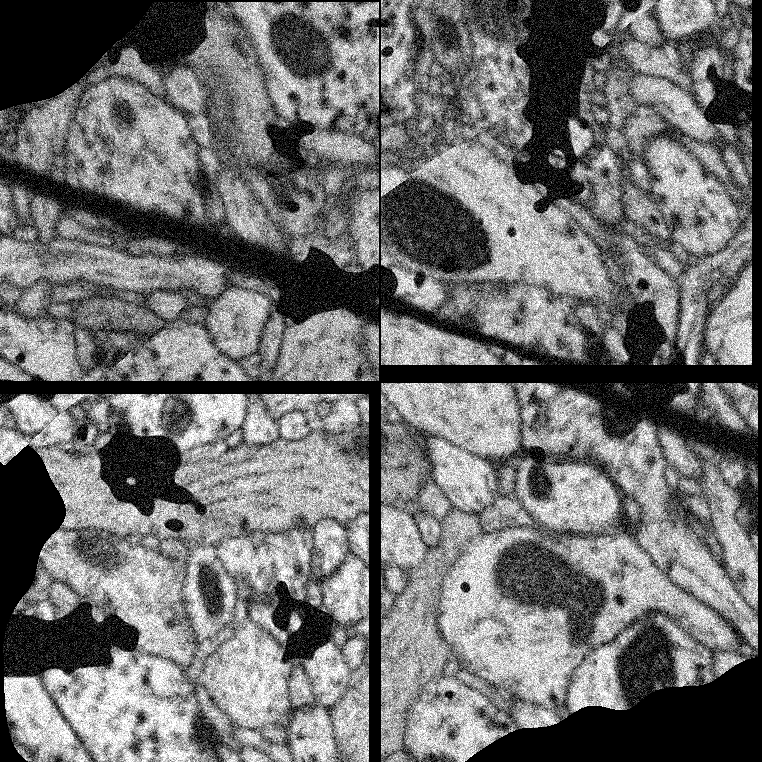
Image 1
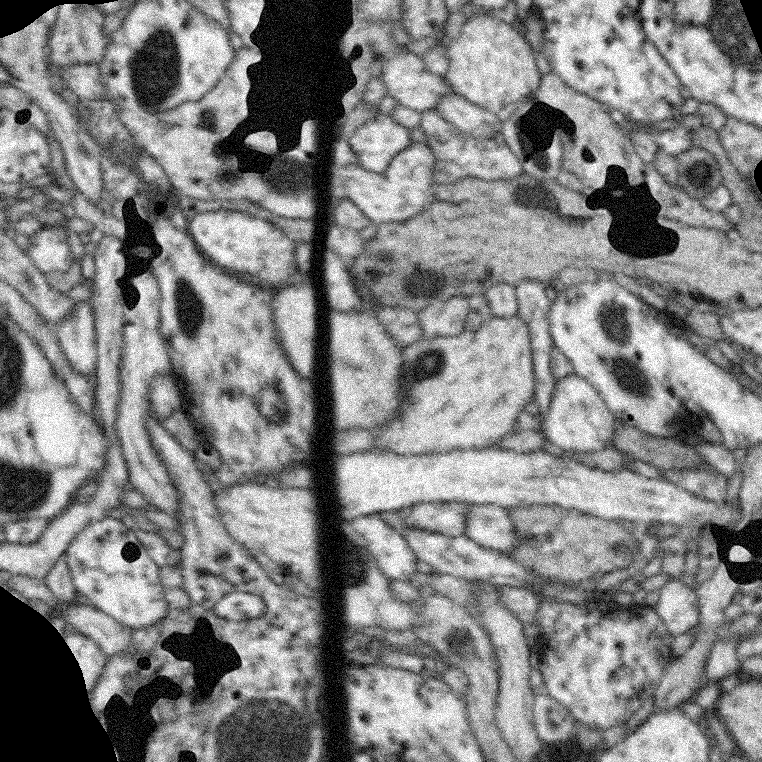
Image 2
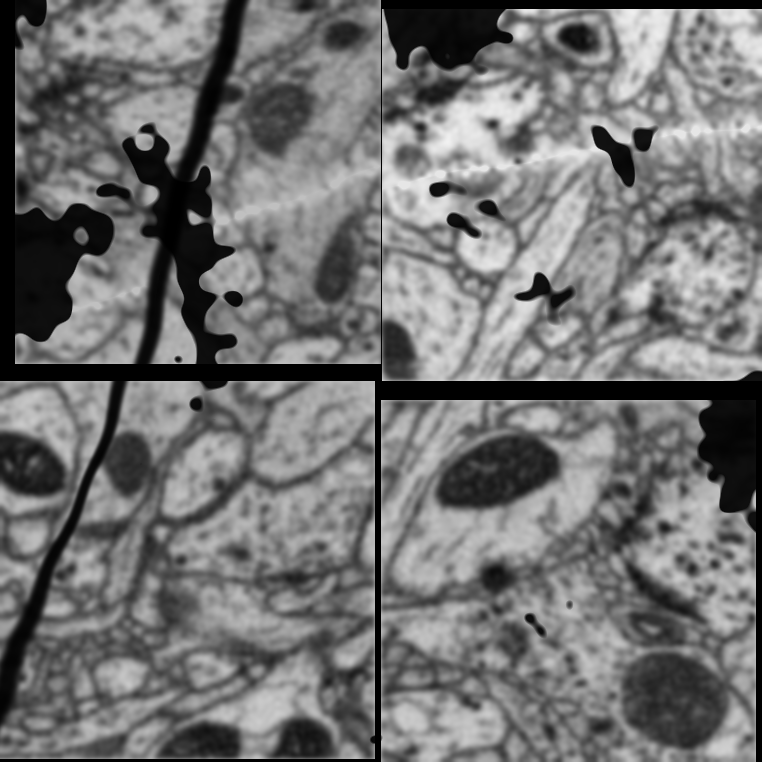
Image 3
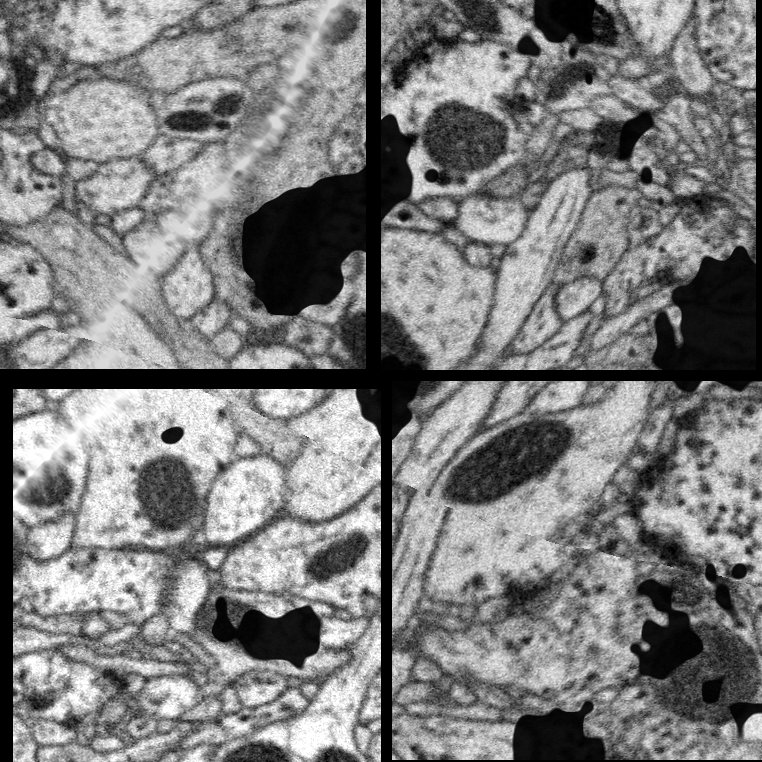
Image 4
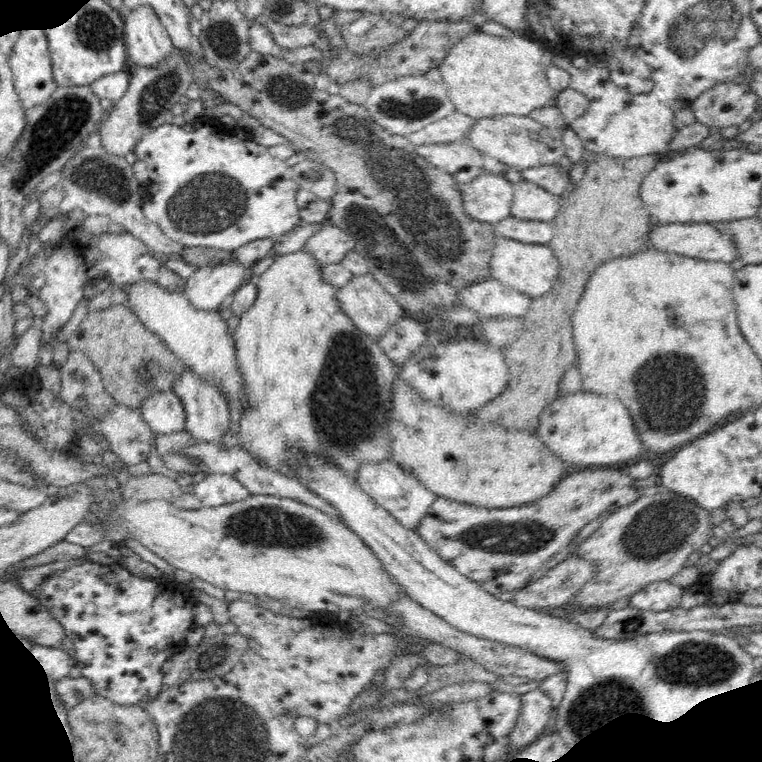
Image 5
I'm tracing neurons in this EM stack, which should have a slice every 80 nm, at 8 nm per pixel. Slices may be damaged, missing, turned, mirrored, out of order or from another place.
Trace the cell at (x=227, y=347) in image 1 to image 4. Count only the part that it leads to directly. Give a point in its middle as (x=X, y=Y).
(x=495, y=221)

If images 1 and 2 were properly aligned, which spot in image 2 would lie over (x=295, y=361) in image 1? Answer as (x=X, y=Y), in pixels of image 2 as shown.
(x=517, y=362)

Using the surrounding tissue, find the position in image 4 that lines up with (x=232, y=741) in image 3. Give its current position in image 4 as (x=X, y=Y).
(x=281, y=760)

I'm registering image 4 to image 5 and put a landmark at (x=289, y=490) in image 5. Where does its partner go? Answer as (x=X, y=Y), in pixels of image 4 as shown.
(x=487, y=428)

